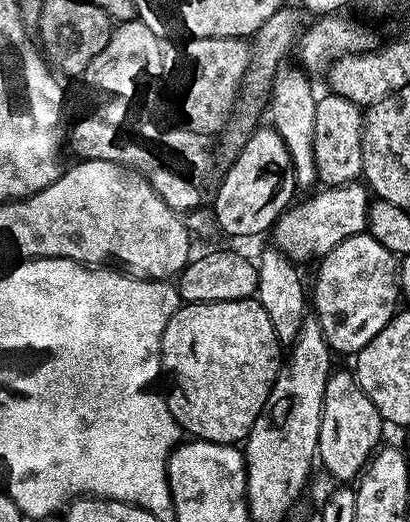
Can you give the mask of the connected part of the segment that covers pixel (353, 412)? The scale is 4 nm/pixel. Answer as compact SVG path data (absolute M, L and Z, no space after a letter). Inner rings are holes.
M331 371L328 386L324 390L318 451L320 464L323 464L338 482L354 482L362 475L362 469L370 462L371 456L378 451L382 440L384 421L372 406L372 401L356 382L353 371ZM382 440L382 441L381 441ZM351 480L351 481L350 481Z

